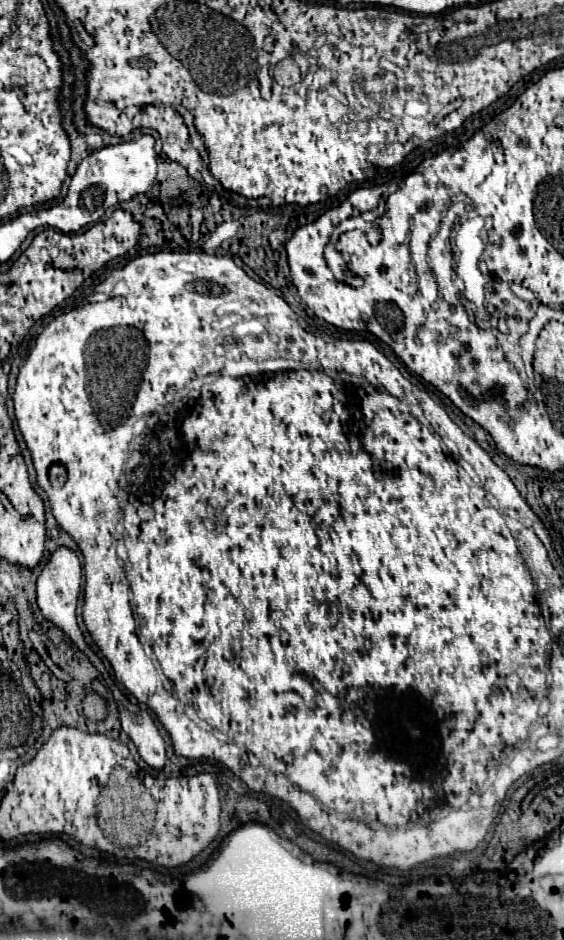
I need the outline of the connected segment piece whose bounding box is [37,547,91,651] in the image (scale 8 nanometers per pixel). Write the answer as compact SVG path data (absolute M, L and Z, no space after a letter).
M59 547L51 555L49 563L43 567L41 575L37 577L37 605L39 605L39 609L43 613L43 617L47 621L51 621L53 625L57 625L67 637L71 637L71 641L81 651L91 651L89 645L85 645L85 641L83 641L83 633L77 627L77 617L75 617L79 585L81 585L81 565L79 565L77 555L67 547Z

